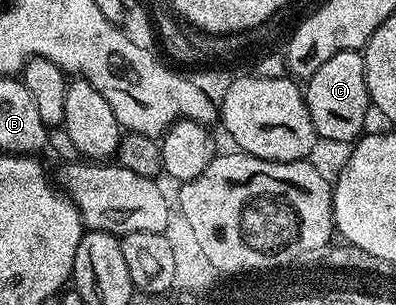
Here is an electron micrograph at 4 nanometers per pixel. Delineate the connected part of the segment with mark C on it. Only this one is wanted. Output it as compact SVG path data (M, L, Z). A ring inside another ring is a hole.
M341 52L336 54L336 58L328 58L328 62L324 62L324 66L320 66L320 70L305 81L304 95L312 126L321 139L323 136L326 140L346 145L357 141L367 127L366 115L372 112L363 53Z

